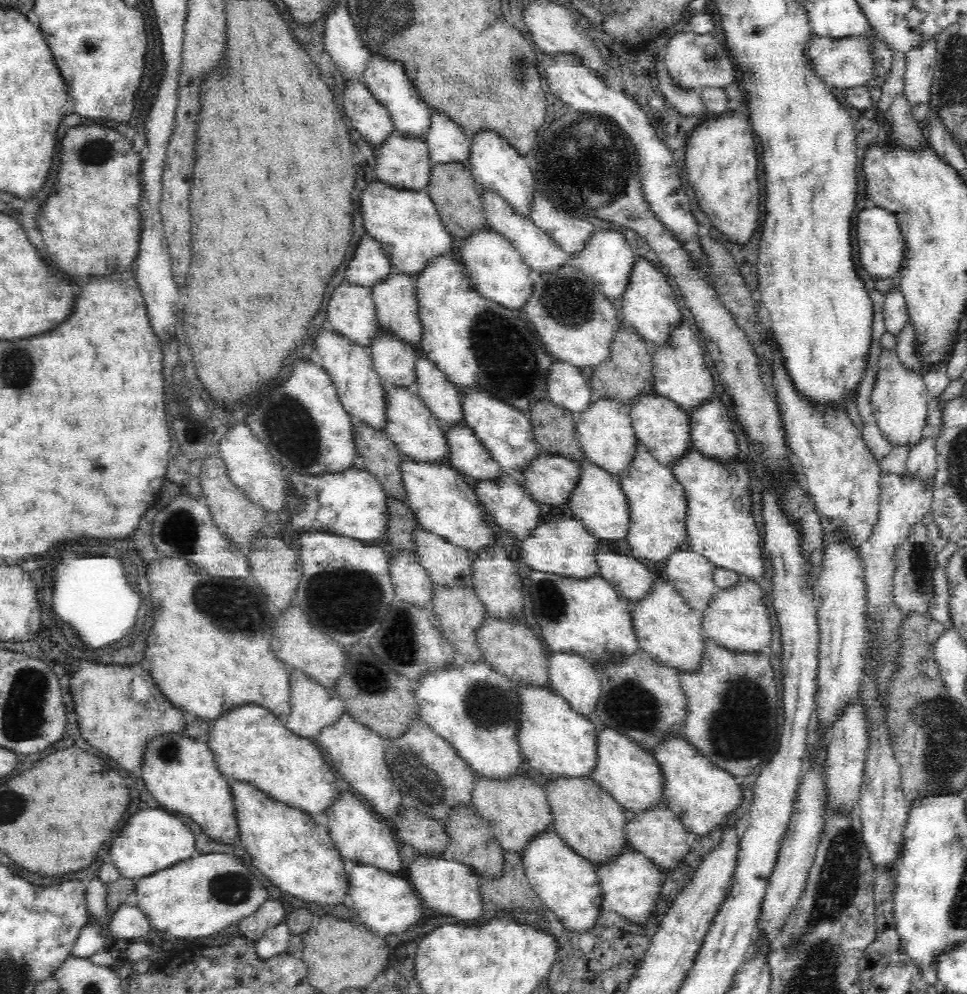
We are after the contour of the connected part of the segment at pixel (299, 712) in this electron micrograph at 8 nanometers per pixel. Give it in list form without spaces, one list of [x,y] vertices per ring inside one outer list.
[[[289,669],[289,689],[290,714],[283,721],[285,727],[294,731],[294,734],[311,739],[317,736],[322,727],[331,725],[346,713],[344,701],[334,688],[322,686],[300,669]]]

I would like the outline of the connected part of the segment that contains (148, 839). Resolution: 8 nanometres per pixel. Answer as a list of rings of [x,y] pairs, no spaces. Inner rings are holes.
[[[142,810],[130,818],[120,838],[114,840],[110,858],[122,877],[137,881],[192,858],[197,854],[194,848],[196,848],[196,842],[192,830],[186,824],[182,824],[178,818],[162,810]]]

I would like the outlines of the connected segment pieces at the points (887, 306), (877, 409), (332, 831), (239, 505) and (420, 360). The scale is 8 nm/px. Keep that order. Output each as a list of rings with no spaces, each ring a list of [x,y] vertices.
[[[898,273],[894,275],[894,286],[884,293],[886,300],[884,300],[883,318],[887,334],[892,337],[900,336],[904,330],[907,322],[906,303],[900,289],[897,287],[899,282]]]
[[[880,350],[878,376],[870,394],[870,404],[880,435],[892,449],[908,448],[910,451],[924,439],[924,426],[928,426],[930,393],[927,391],[923,375],[906,367],[898,358],[897,351]]]
[[[338,793],[325,808],[325,814],[320,820],[325,823],[336,850],[346,864],[364,861],[379,869],[400,874],[402,866],[399,856],[400,844],[392,837],[390,829],[384,823],[377,821],[372,811],[354,795]]]
[[[208,456],[202,460],[202,470],[198,474],[198,484],[204,493],[204,500],[208,504],[209,513],[213,523],[225,534],[227,538],[247,551],[246,544],[256,531],[266,531],[268,519],[266,511],[246,499],[227,477],[226,466],[218,456]]]
[[[420,351],[415,356],[415,388],[419,399],[444,426],[454,426],[454,423],[462,423],[464,425],[463,414],[461,413],[460,388],[450,382],[444,372],[438,369]]]

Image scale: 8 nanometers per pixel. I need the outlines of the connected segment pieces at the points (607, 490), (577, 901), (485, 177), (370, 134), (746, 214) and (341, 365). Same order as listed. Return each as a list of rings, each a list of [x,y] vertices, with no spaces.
[[[587,460],[579,464],[579,475],[567,500],[573,517],[582,522],[596,539],[606,543],[624,539],[629,521],[629,507],[617,477],[614,473],[603,470]]]
[[[555,829],[538,831],[519,852],[527,879],[543,905],[552,914],[558,914],[569,930],[586,930],[596,922],[601,892],[594,861],[582,857],[562,840]]]
[[[480,129],[471,138],[466,165],[471,172],[472,178],[481,189],[490,189],[498,193],[518,213],[529,216],[531,192],[536,180],[532,178],[532,172],[528,170],[526,155],[521,155],[505,138],[498,135],[496,131]]]
[[[348,79],[344,83],[344,118],[352,122],[352,127],[369,145],[378,146],[395,130],[388,110],[378,102],[362,80]]]
[[[741,112],[706,118],[686,142],[688,188],[692,188],[696,204],[708,222],[732,244],[748,244],[756,232],[760,218],[760,182],[758,152],[748,117]]]
[[[324,328],[316,332],[314,348],[320,354],[318,363],[321,363],[323,369],[330,375],[337,397],[351,416],[351,420],[364,421],[369,426],[382,430],[385,423],[385,393],[372,366],[369,351],[346,336],[332,329],[328,332]]]

